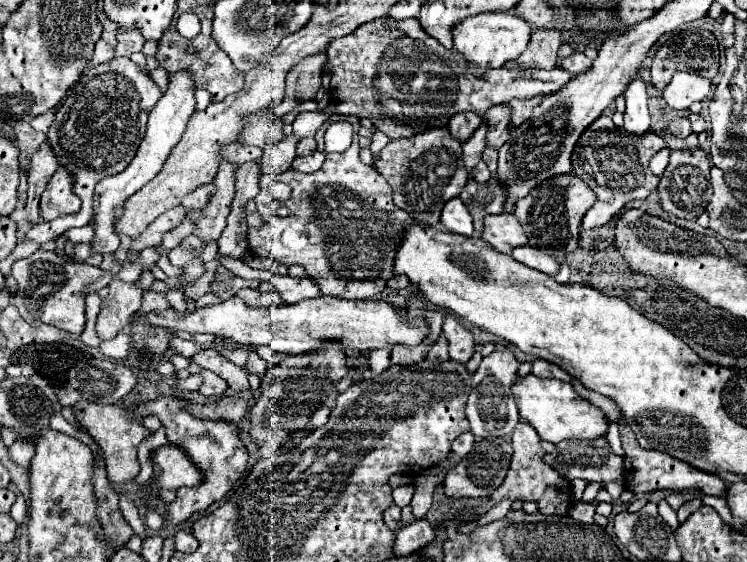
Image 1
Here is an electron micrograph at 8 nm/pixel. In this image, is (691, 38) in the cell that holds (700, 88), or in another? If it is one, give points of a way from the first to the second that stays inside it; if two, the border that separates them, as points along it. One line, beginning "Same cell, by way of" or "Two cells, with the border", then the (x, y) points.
Two cells, with the border (662, 92), (664, 92), (666, 85), (670, 83), (672, 77), (679, 72), (695, 73), (700, 75), (700, 77), (705, 77), (712, 80)

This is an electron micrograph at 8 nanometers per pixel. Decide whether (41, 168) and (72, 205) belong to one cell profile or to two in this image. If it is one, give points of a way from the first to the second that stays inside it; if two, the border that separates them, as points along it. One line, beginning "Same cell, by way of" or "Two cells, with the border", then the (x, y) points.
Two cells, with the border (41, 215), (39, 208), (40, 197), (50, 179), (52, 179), (52, 175), (58, 170), (59, 164)

